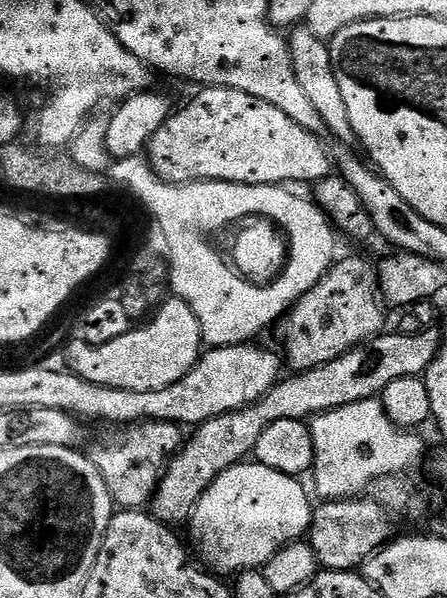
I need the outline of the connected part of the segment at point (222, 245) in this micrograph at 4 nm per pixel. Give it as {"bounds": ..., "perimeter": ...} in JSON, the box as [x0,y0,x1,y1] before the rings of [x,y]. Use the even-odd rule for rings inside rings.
{"bounds":[198,210,294,286],"perimeter":[[[250,210],[250,214],[226,218],[222,226],[210,226],[210,230],[206,230],[206,226],[198,226],[198,238],[206,242],[206,250],[210,250],[210,254],[214,254],[214,258],[218,258],[218,262],[238,278],[238,282],[250,274],[250,278],[262,286],[278,286],[278,282],[286,278],[286,270],[294,266],[294,234],[290,234],[290,226],[286,226],[282,218],[274,218],[274,214],[262,214],[262,210]]]}

